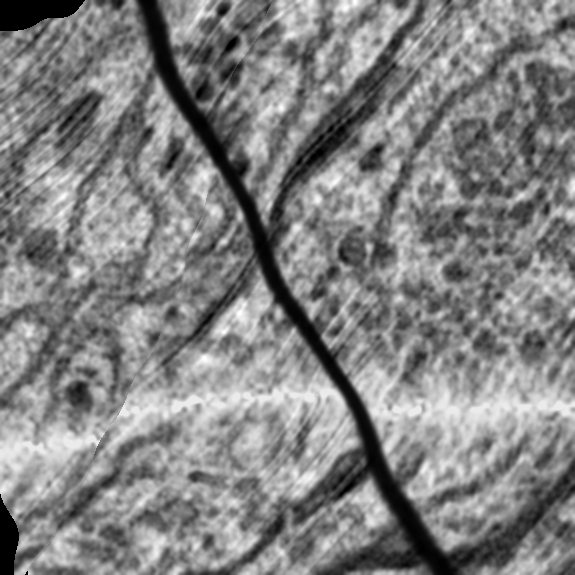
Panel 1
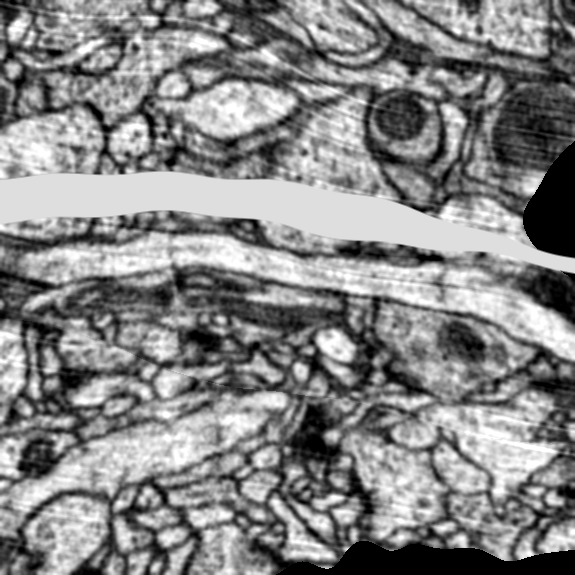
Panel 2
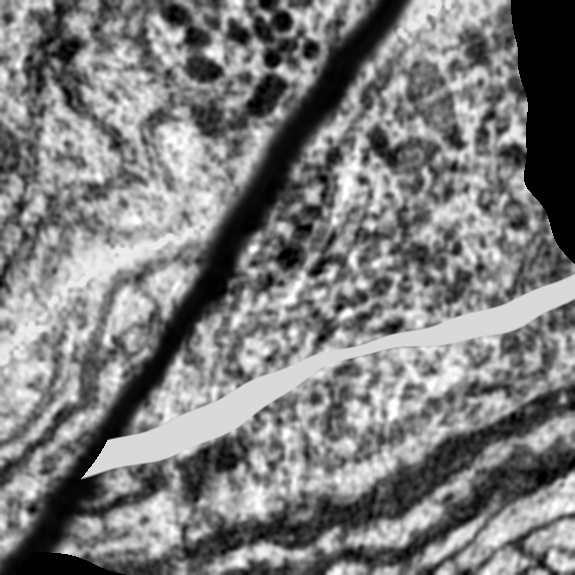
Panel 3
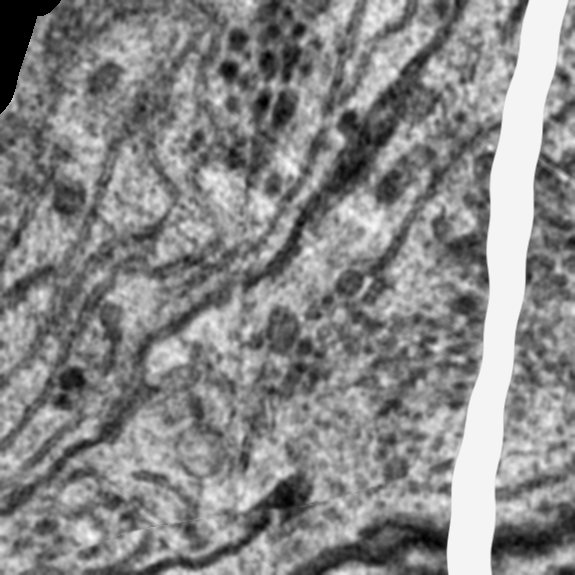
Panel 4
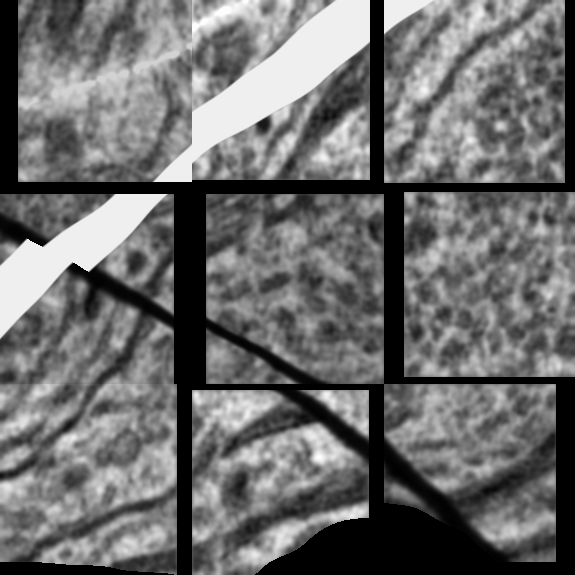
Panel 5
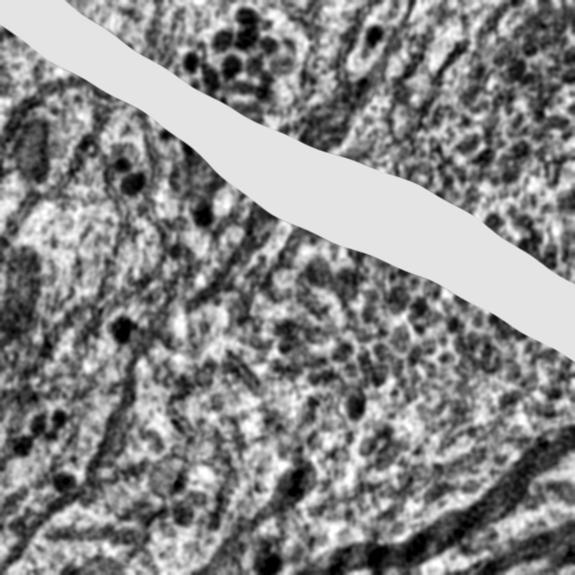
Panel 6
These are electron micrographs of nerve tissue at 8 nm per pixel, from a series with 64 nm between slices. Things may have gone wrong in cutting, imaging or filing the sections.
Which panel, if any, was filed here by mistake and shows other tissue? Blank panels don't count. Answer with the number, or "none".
2

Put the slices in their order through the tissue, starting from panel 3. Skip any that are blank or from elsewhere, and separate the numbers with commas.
3, 4, 1, 5, 6

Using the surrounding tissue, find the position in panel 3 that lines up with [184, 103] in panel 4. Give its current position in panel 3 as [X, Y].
[125, 47]

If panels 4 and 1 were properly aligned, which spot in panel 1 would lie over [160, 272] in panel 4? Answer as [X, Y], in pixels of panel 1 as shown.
[153, 297]

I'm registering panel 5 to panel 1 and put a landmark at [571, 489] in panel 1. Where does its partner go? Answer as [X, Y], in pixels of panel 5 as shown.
[548, 455]

